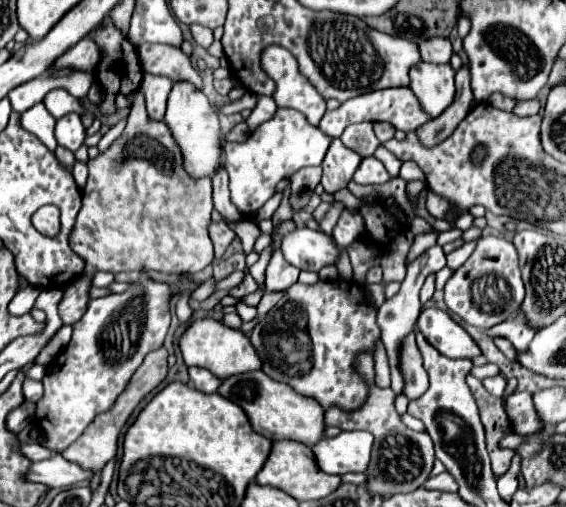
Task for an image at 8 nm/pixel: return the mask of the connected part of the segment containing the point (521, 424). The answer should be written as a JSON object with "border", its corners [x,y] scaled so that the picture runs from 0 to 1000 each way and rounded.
{"border":[[[935,773],[903,777],[903,785],[896,785],[889,805],[892,805],[892,813],[899,821],[899,832],[903,832],[903,840],[913,856],[931,860],[931,856],[942,856],[956,844]]]}

